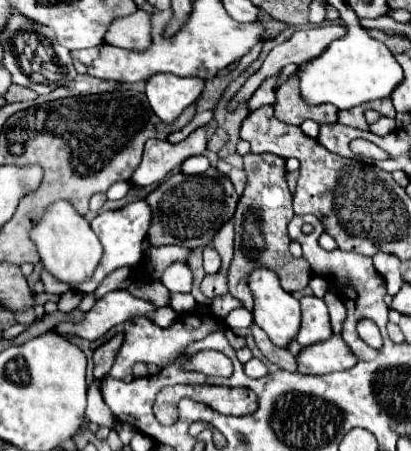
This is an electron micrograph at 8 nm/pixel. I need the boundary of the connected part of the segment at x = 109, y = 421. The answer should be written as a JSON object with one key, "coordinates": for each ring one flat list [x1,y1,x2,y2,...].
{"coordinates":[[95,383,89,387,87,397,89,397,89,403,87,403,87,409,85,409,85,419,93,421,97,425,105,425,105,427,113,429,115,427,115,419,109,413,109,407,105,405,105,401,103,401,99,389,95,387]]}

